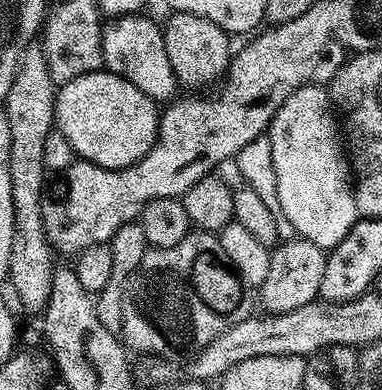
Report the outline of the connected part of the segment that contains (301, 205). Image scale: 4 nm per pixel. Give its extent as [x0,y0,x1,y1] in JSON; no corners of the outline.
[266,84,358,248]

